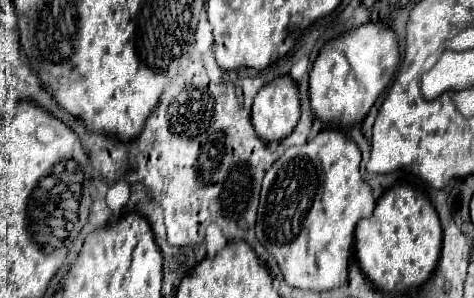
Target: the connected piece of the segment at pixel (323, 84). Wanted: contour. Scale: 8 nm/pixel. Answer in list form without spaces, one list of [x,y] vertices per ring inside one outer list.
[[[367,21],[357,29],[343,33],[337,39],[327,41],[311,69],[309,97],[313,115],[323,121],[325,127],[347,129],[357,121],[363,121],[371,105],[385,91],[399,65],[399,43],[395,33],[383,23]]]

